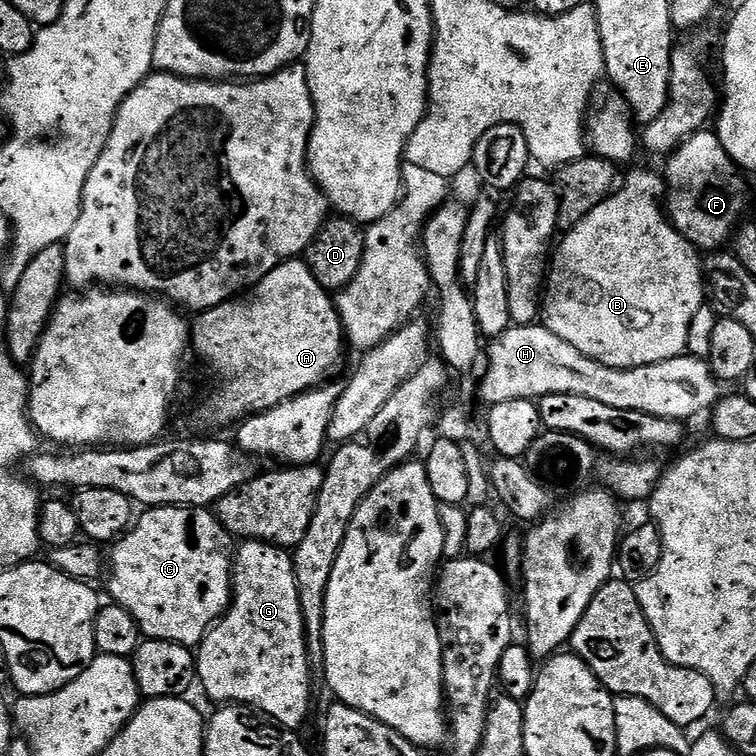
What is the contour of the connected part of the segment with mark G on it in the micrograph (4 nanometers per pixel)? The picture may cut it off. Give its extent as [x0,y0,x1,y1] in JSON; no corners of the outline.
[194,540,314,730]

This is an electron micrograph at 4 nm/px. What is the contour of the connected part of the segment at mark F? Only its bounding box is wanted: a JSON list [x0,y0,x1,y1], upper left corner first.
[667,130,748,250]

